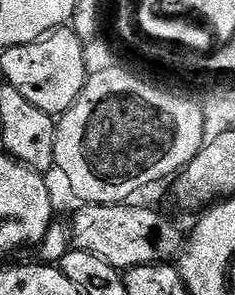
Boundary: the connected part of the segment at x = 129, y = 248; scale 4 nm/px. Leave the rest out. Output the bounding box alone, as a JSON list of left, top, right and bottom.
[69,203,185,271]

